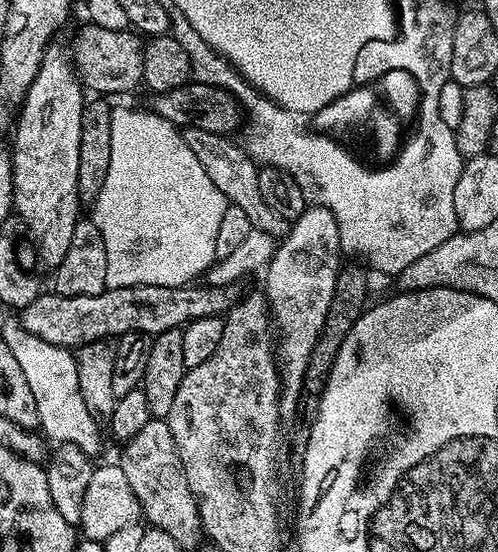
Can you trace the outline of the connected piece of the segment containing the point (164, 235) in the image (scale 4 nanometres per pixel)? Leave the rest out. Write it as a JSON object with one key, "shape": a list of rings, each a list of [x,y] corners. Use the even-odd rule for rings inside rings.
{"shape":[[[128,108],[128,126],[120,126],[120,134],[110,132],[110,150],[120,150],[120,158],[110,158],[110,172],[106,172],[106,181],[102,183],[102,192],[98,192],[95,202],[90,206],[90,217],[94,224],[98,224],[102,230],[102,244],[106,244],[106,284],[109,290],[114,288],[130,288],[131,286],[187,286],[195,283],[196,278],[203,275],[216,261],[216,241],[218,240],[218,228],[222,224],[222,215],[226,213],[228,201],[222,192],[218,192],[214,180],[206,176],[206,168],[198,164],[198,156],[190,152],[183,133],[172,123],[167,122],[161,115],[156,115],[148,108]],[[124,218],[124,235],[120,242],[114,242],[111,234],[111,226]]]}

